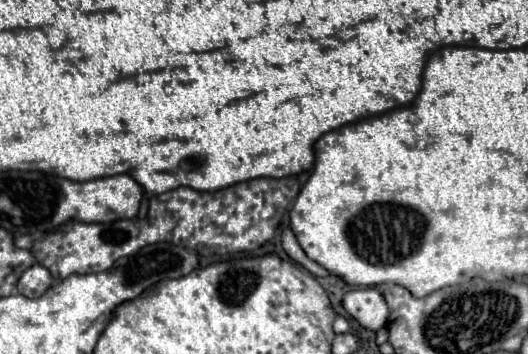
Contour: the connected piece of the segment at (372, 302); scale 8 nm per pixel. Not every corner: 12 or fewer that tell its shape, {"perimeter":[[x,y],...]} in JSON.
{"perimeter":[[376,288],[350,290],[344,308],[364,328],[388,322]]}

